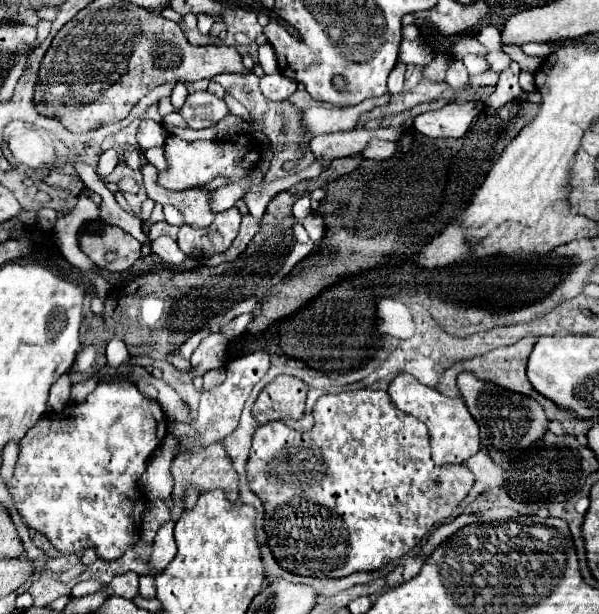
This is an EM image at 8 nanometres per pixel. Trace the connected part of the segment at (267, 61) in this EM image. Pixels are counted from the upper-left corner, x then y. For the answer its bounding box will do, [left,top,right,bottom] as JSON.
[258,44,278,74]

